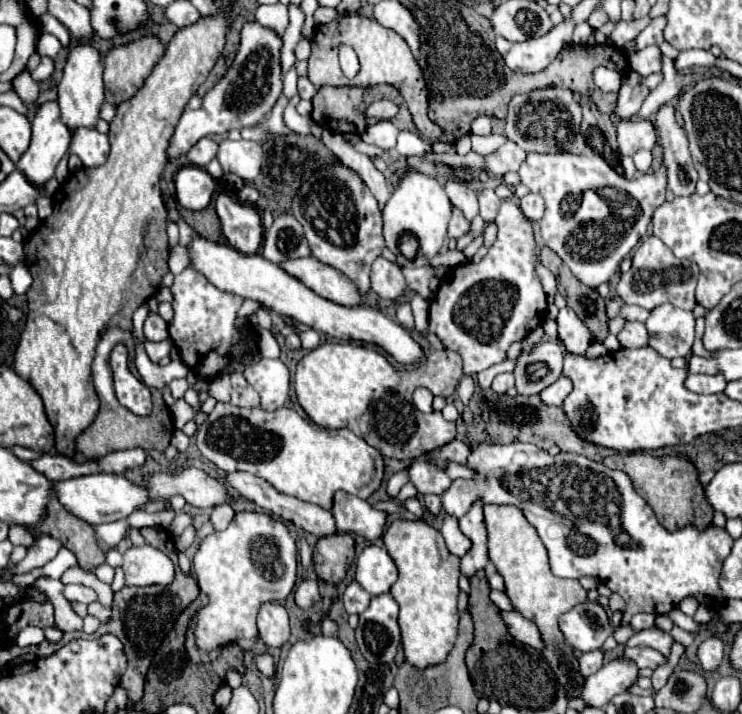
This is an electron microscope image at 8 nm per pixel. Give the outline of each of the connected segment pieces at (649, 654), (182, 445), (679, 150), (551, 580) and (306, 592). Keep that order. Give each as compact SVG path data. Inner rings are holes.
M625 646L625 650L623 650L623 658L635 662L639 668L647 666L651 670L655 670L665 660L665 656L659 654L657 650L651 650L651 648L629 648L629 646Z
M176 429L170 444L173 445L179 452L183 453L187 450L190 443L190 438L185 435L181 430Z
M661 106L653 124L663 146L663 162L667 166L669 190L675 196L691 196L697 184L697 170L691 162L687 136L675 122L675 108Z
M485 504L485 526L487 526L487 534L489 534L489 558L505 580L505 592L511 598L513 608L539 626L543 640L547 642L547 660L549 660L559 684L563 686L563 690L569 698L579 696L581 686L583 686L583 676L579 672L577 654L565 644L565 638L559 630L557 620L561 614L569 612L573 606L587 600L585 588L579 584L579 580L567 580L567 578L553 576L553 572L549 568L549 556L545 552L545 546L541 544L537 530L525 520L525 516L519 508Z
M303 580L295 590L295 604L299 608L309 608L315 602L319 602L319 586L317 580Z

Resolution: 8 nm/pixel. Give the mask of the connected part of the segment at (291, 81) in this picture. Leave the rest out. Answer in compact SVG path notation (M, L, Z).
M295 68L289 70L289 72L283 76L283 94L285 94L289 100L297 94L297 74L295 74Z

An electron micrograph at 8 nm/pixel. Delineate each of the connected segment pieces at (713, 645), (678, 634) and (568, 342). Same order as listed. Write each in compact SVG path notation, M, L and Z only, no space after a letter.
M717 636L713 638L707 638L701 646L699 646L699 660L701 660L701 666L703 670L707 672L715 672L723 660L723 644Z
M673 626L673 628L669 630L669 634L671 634L677 642L681 642L681 644L685 644L685 646L691 646L693 640L695 640L695 634L689 634L689 632L685 632L685 630L677 628L677 626Z
M569 306L559 310L557 326L559 326L559 338L565 344L565 348L573 354L585 354L593 334L589 332L587 324Z

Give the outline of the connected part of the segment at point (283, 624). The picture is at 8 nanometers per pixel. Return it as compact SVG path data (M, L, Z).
M265 602L257 614L257 628L261 640L269 648L283 646L289 638L289 618L285 606L277 602Z

